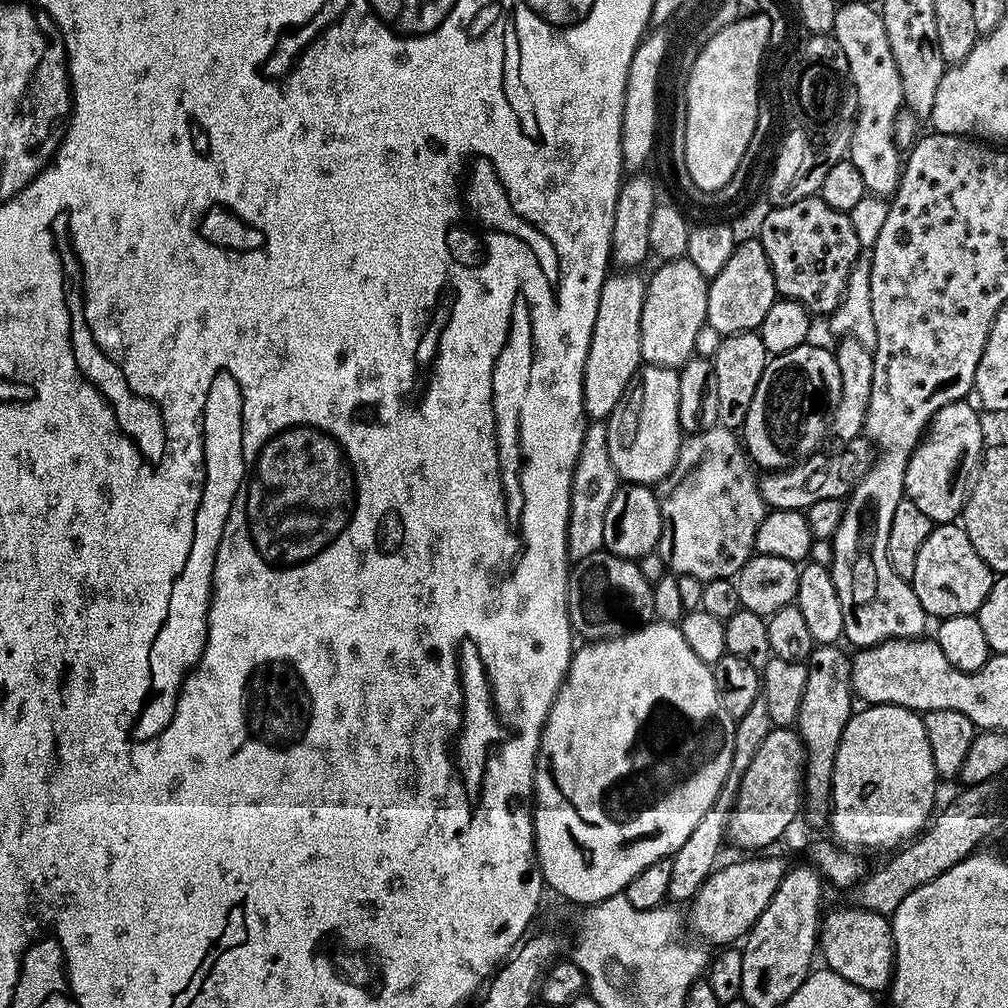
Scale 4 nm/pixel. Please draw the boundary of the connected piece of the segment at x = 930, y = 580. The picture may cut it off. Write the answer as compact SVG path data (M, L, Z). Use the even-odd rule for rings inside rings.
M959 523L937 524L932 532L922 542L922 550L918 550L918 562L914 562L914 574L911 578L911 586L918 602L924 607L924 611L932 618L943 618L945 616L970 616L975 614L986 602L986 594L990 594L994 573L992 569L978 558L978 550L970 546L970 538L964 533Z

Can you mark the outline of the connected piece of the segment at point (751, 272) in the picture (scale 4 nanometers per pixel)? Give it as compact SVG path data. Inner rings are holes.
M741 239L728 261L716 276L708 282L706 302L707 323L718 330L721 337L733 336L735 332L751 332L759 329L766 318L766 310L778 299L774 274L759 239Z

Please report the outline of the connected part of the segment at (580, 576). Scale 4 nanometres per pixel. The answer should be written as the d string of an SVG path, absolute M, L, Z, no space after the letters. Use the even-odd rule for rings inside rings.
M601 550L575 561L568 573L568 622L577 633L585 632L589 641L611 640L653 619L652 584L642 578L635 559Z

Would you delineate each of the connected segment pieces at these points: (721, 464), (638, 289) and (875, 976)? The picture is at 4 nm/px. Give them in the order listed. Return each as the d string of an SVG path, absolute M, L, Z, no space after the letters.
M717 426L705 432L694 432L683 437L680 445L680 453L674 462L674 466L670 470L670 474L664 477L654 488L656 501L660 507L660 543L658 550L662 554L665 565L667 565L673 573L682 576L693 576L705 582L714 579L729 579L735 577L736 572L742 570L742 566L745 562L754 555L755 534L759 528L759 524L764 520L766 515L766 505L763 500L763 495L760 492L758 476L757 474L755 476L752 471L754 471L754 465L742 443L741 437L737 435L733 429Z
M620 270L617 276L609 275L600 286L600 301L598 302L598 314L594 317L594 330L590 338L590 348L586 354L586 366L584 367L584 381L582 382L582 394L584 395L584 415L589 421L604 422L608 415L618 406L618 402L628 391L628 385L636 378L637 372L642 366L640 355L640 318L644 305L645 277L635 276L632 270Z
M859 906L851 907L836 908L823 915L818 943L820 956L823 956L829 971L842 975L867 992L883 993L891 985L892 969L895 967L891 921L883 914Z

